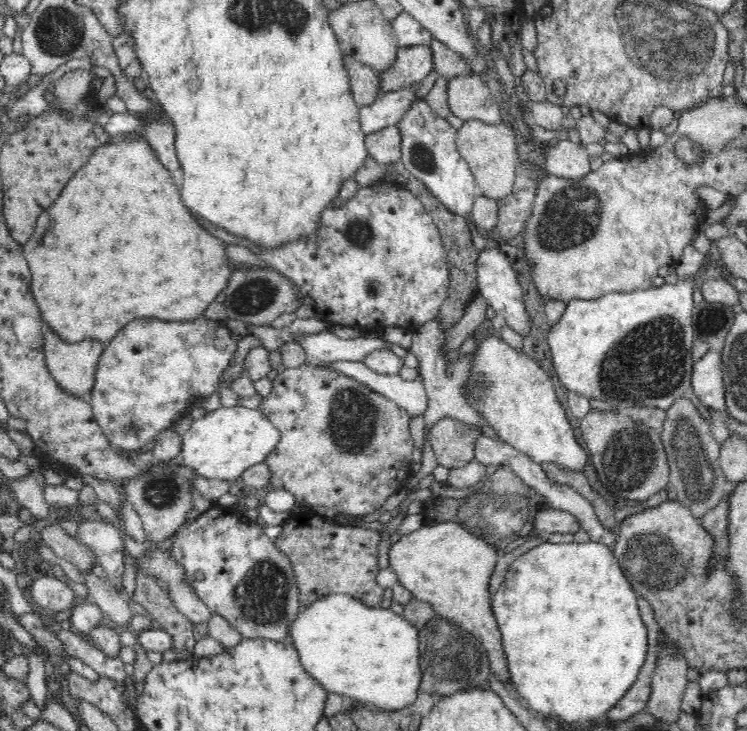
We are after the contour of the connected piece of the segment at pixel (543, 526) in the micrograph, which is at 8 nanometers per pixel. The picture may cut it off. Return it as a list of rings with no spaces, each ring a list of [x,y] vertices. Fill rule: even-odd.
[[[544,508],[534,512],[532,531],[550,535],[554,532],[560,534],[574,534],[580,530],[578,519],[571,512],[558,510],[557,508]]]

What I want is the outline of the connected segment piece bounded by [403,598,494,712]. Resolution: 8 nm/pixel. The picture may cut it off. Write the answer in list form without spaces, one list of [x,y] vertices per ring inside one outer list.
[[[413,598],[406,604],[403,617],[419,631],[419,658],[424,674],[421,676],[417,698],[409,706],[410,710],[426,712],[440,697],[455,692],[472,692],[472,690],[494,692],[488,684],[490,676],[494,676],[490,669],[488,652],[486,651],[486,658],[482,658],[482,654],[476,652],[476,650],[485,650],[476,637],[467,630],[462,630],[461,626],[445,621],[429,604],[422,603],[418,599]]]

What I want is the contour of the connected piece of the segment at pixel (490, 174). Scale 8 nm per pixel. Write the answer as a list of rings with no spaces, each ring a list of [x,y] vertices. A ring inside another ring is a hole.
[[[480,120],[463,121],[457,130],[457,151],[472,171],[477,187],[486,198],[498,201],[512,192],[515,170],[520,157],[516,154],[516,135],[512,128],[504,122],[490,125]]]

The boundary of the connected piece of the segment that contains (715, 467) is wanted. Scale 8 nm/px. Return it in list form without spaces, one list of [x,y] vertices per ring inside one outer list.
[[[689,395],[678,398],[665,410],[665,415],[663,427],[658,432],[669,463],[669,486],[676,489],[675,501],[688,507],[696,518],[700,518],[704,513],[719,506],[731,487],[720,468],[721,445],[714,439],[711,427],[692,404]]]

